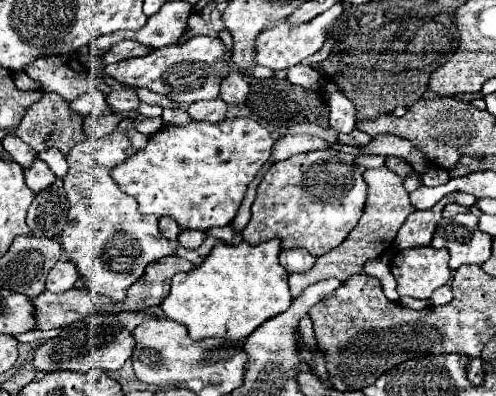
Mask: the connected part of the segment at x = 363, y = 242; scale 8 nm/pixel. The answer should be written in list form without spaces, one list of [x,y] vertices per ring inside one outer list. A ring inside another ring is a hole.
[[[387,166],[377,168],[377,170],[365,170],[363,178],[369,186],[369,198],[367,198],[365,212],[363,212],[359,224],[353,228],[353,232],[347,236],[347,240],[341,246],[319,256],[311,270],[295,272],[289,276],[289,288],[291,288],[293,298],[297,298],[313,282],[319,282],[325,278],[337,278],[343,282],[349,276],[363,272],[365,262],[379,258],[391,246],[391,242],[397,236],[397,230],[403,226],[405,218],[415,210],[409,202],[409,194],[403,188],[403,180],[397,174],[393,174]]]

